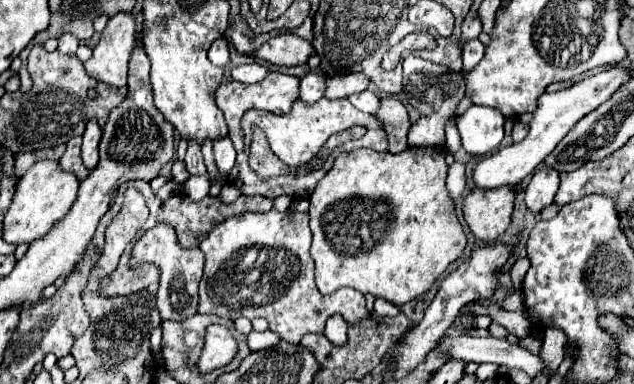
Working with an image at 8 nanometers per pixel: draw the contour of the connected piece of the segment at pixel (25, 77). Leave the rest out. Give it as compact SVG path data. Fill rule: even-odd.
M30 46L20 54L20 58L22 58L22 68L20 68L20 72L18 72L18 76L20 76L20 80L22 80L22 92L26 92L26 90L30 90L32 88L32 78L30 78L30 74L28 74L28 70L26 70L26 54L28 54L28 50L30 50Z

